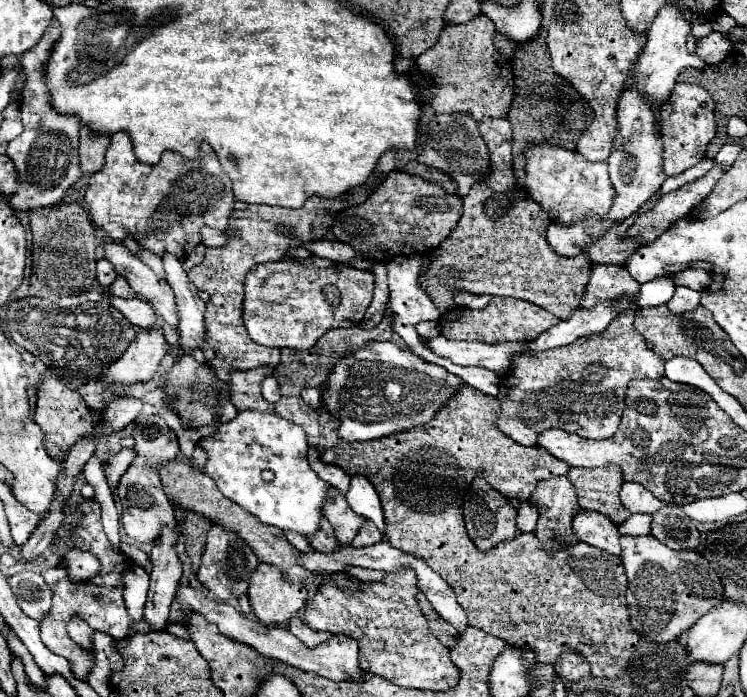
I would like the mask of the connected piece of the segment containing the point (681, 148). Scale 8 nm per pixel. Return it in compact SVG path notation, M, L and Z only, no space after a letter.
M677 83L669 101L661 107L661 133L663 133L663 163L665 175L679 175L697 165L705 157L707 143L715 137L715 105L711 95L699 85Z

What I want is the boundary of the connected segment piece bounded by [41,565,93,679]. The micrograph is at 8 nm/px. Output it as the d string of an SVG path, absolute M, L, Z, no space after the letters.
M61 565L45 571L43 577L53 591L53 605L51 605L49 615L41 621L41 639L43 639L43 643L47 643L47 647L51 651L55 651L55 655L63 655L65 659L71 661L71 667L73 667L75 675L79 675L79 679L87 679L87 675L93 669L93 655L87 649L83 649L81 645L77 645L67 633L67 623L79 613L81 597L87 595L87 591L83 591L83 587L75 587L73 583L69 583L69 579L65 575L65 567L61 567Z

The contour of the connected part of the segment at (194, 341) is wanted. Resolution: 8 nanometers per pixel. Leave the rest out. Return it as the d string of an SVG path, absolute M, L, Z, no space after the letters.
M173 255L163 257L167 283L175 293L175 305L179 313L179 343L181 349L191 353L201 349L207 343L207 327L205 327L205 301L197 297L197 287L187 279L187 273Z

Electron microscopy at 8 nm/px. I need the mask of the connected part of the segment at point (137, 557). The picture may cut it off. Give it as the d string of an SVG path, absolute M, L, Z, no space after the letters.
M123 543L123 545L121 545L121 551L123 551L123 555L125 555L131 563L143 567L147 573L151 571L151 565L153 565L153 563L151 563L151 555L149 555L149 553L145 553L145 551L137 549L135 545L129 545L129 543Z

